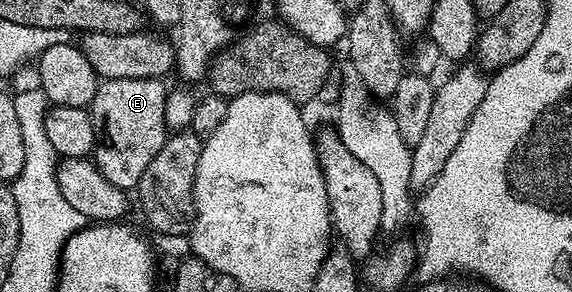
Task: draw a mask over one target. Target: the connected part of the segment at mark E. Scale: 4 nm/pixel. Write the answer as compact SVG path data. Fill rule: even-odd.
M158 78L136 80L104 80L96 87L90 107L92 123L96 125L96 166L118 188L132 192L139 187L142 172L150 168L150 160L158 156L158 148L170 133L166 124L167 85Z

